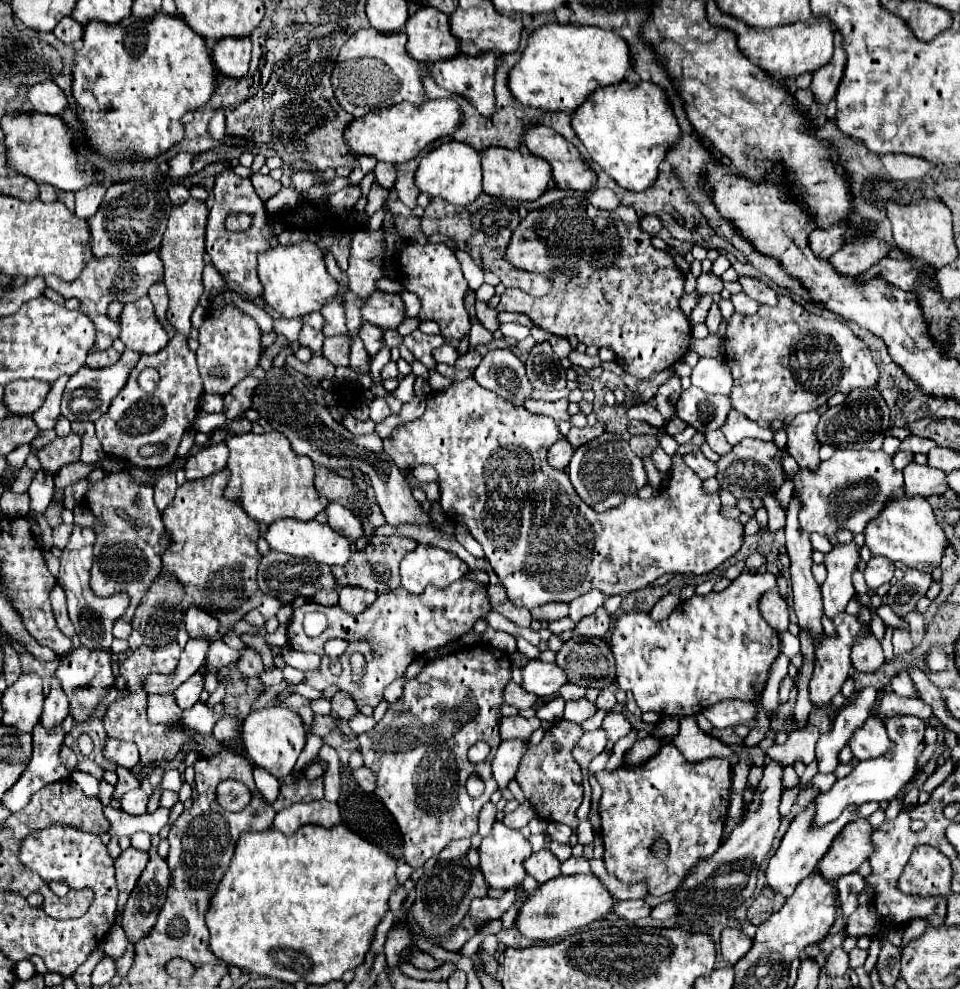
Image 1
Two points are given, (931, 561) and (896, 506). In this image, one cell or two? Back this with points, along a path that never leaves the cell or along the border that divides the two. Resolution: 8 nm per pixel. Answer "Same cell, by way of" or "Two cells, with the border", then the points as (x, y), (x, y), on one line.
Same cell, by way of (918, 531)

